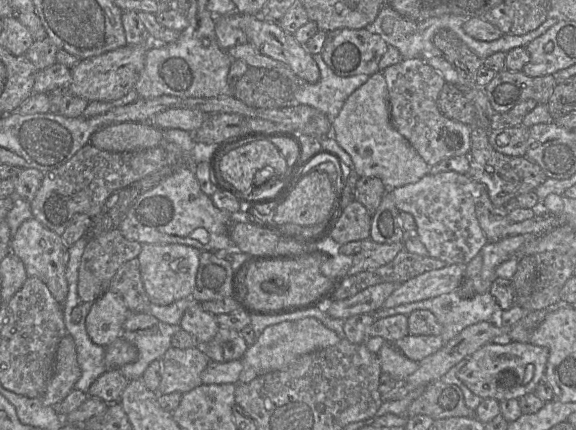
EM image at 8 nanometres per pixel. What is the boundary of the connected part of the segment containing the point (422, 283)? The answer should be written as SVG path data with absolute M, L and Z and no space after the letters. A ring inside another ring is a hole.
M448 264L424 272L399 285L384 301L382 308L393 308L457 291L465 271L465 264Z

